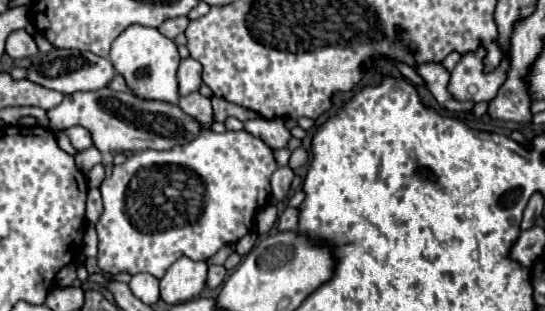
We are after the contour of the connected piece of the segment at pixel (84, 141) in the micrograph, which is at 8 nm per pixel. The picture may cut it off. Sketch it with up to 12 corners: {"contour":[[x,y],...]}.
{"contour":[[65,129],[71,145],[77,151],[93,147],[93,139],[87,129]]}

